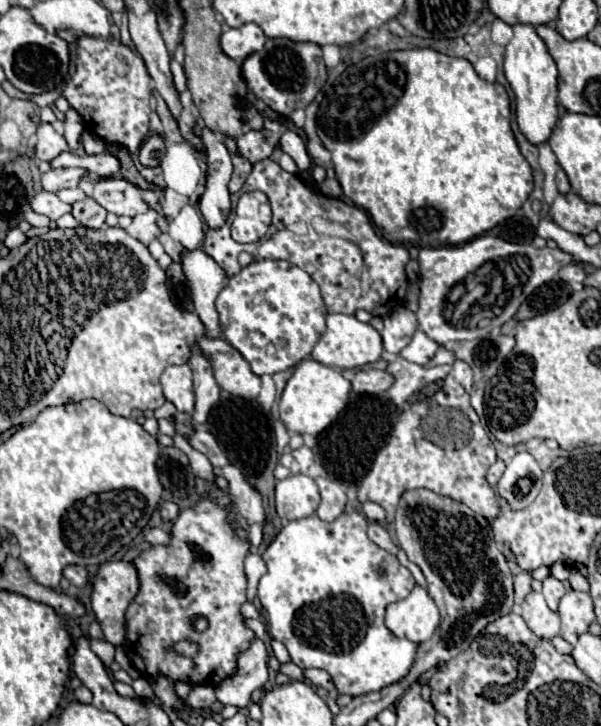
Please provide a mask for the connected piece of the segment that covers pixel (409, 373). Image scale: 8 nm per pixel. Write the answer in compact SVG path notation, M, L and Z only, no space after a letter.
M398 358L394 362L388 364L386 372L390 372L396 382L394 386L388 390L390 394L390 400L400 408L404 410L408 406L408 398L412 394L416 394L418 390L422 390L426 384L430 382L436 382L436 380L444 380L448 376L448 372L452 370L452 366L444 364L444 366L434 366L434 368L424 368L424 366L418 366L414 362L408 362L404 358Z

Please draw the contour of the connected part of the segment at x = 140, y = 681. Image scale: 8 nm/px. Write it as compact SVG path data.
M144 677L135 679L132 683L132 687L136 696L141 700L153 700L155 698L155 693L151 685Z

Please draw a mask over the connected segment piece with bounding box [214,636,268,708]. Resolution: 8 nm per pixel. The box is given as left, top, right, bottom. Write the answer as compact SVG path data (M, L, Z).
M254 636L248 650L240 652L236 662L236 674L228 682L216 686L216 698L220 704L232 704L236 708L246 708L250 704L250 694L262 688L268 680L268 652L264 642Z

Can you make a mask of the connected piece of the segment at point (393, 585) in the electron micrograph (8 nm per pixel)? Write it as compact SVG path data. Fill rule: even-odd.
M316 514L288 522L262 554L266 574L260 578L258 600L268 612L272 638L284 642L292 662L300 668L322 668L332 676L340 694L362 696L400 682L412 668L418 642L396 638L384 624L384 606L402 600L414 588L414 578L394 554L378 548L366 536L368 520L358 514L342 514L334 522L324 522Z

